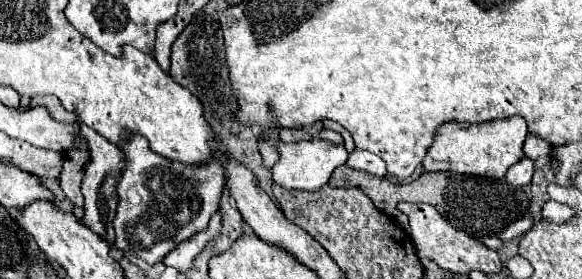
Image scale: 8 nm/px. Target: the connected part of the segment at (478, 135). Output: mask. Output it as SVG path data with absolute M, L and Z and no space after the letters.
M520 116L508 120L494 120L484 124L444 124L440 128L432 148L428 148L424 156L424 170L426 172L456 172L456 174L472 174L472 176L486 176L494 180L502 180L510 166L524 158L524 140L528 128Z

